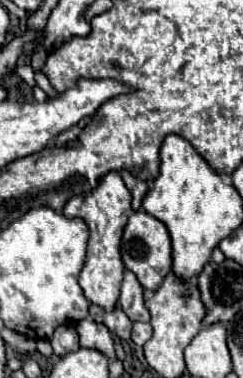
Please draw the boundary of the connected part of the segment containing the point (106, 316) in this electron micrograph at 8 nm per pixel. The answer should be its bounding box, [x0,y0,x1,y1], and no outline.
[89,304,131,340]

